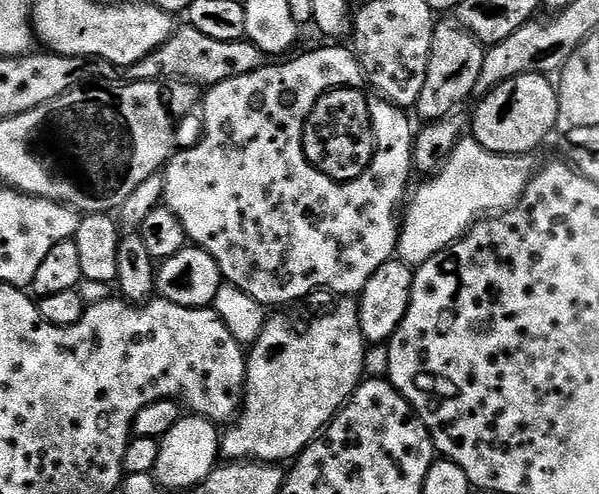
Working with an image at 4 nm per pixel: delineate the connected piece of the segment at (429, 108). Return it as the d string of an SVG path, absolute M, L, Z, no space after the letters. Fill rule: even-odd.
M436 22L433 45L429 53L429 69L425 77L425 89L417 104L417 112L423 121L446 119L456 114L455 110L475 95L477 77L481 77L481 65L485 54L484 44L454 22Z

